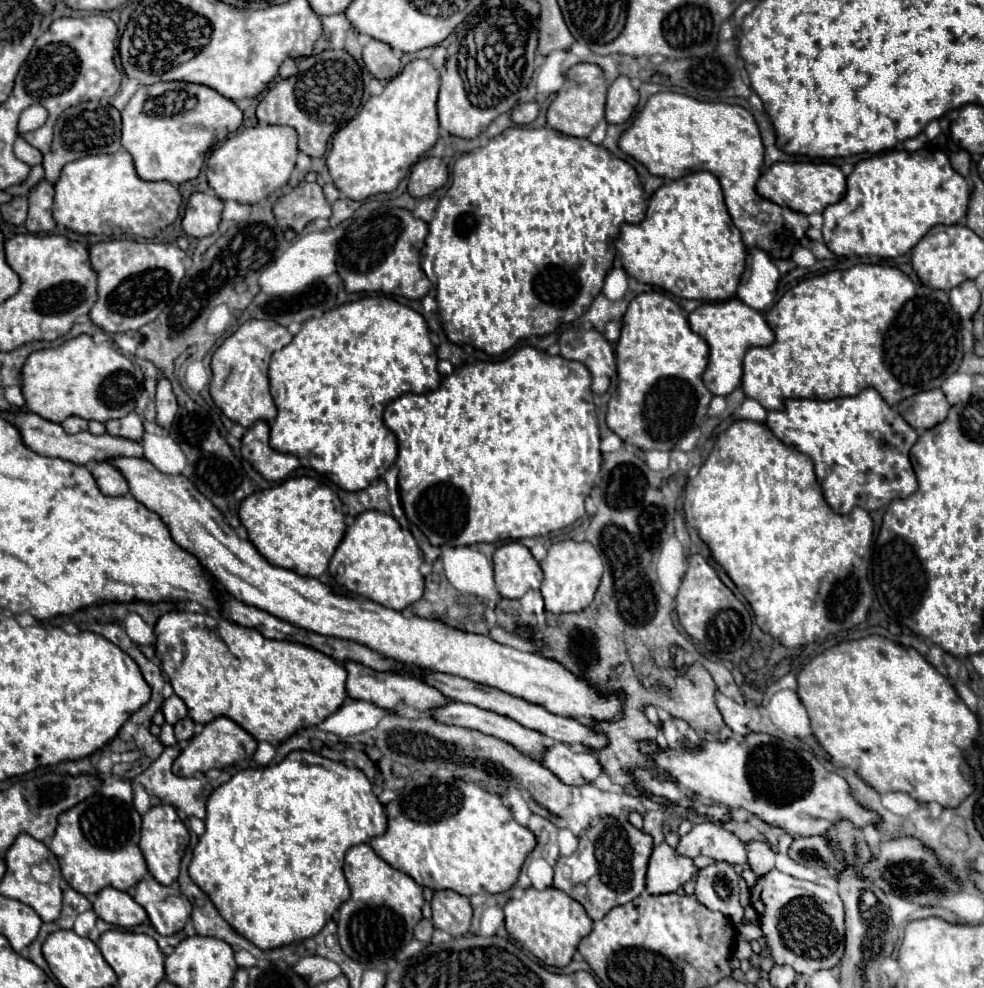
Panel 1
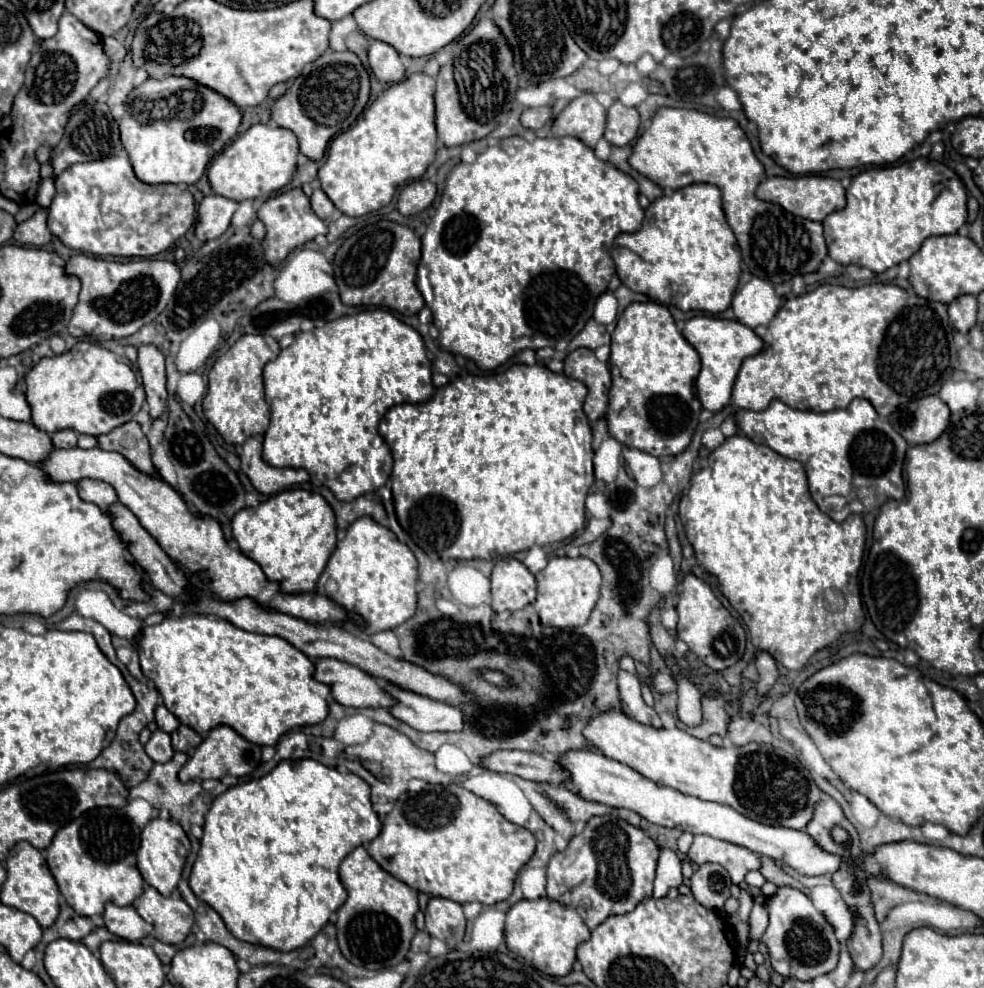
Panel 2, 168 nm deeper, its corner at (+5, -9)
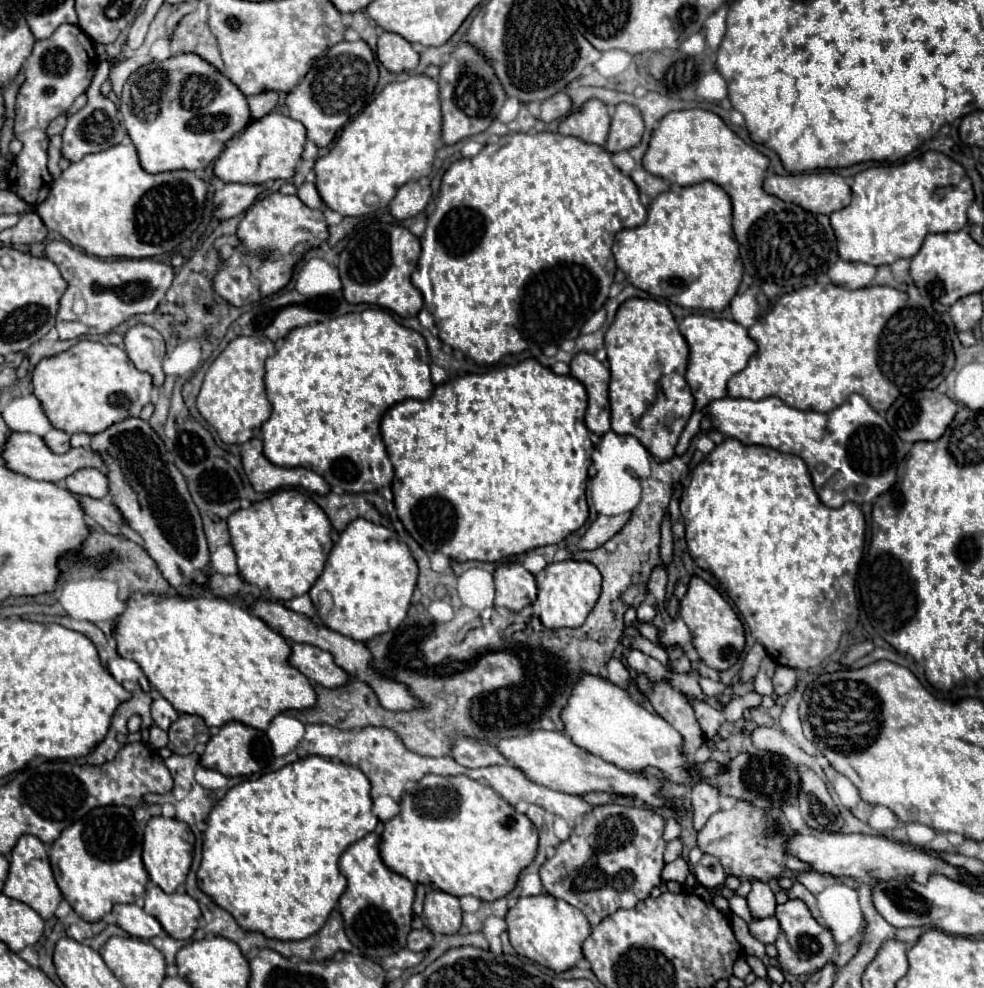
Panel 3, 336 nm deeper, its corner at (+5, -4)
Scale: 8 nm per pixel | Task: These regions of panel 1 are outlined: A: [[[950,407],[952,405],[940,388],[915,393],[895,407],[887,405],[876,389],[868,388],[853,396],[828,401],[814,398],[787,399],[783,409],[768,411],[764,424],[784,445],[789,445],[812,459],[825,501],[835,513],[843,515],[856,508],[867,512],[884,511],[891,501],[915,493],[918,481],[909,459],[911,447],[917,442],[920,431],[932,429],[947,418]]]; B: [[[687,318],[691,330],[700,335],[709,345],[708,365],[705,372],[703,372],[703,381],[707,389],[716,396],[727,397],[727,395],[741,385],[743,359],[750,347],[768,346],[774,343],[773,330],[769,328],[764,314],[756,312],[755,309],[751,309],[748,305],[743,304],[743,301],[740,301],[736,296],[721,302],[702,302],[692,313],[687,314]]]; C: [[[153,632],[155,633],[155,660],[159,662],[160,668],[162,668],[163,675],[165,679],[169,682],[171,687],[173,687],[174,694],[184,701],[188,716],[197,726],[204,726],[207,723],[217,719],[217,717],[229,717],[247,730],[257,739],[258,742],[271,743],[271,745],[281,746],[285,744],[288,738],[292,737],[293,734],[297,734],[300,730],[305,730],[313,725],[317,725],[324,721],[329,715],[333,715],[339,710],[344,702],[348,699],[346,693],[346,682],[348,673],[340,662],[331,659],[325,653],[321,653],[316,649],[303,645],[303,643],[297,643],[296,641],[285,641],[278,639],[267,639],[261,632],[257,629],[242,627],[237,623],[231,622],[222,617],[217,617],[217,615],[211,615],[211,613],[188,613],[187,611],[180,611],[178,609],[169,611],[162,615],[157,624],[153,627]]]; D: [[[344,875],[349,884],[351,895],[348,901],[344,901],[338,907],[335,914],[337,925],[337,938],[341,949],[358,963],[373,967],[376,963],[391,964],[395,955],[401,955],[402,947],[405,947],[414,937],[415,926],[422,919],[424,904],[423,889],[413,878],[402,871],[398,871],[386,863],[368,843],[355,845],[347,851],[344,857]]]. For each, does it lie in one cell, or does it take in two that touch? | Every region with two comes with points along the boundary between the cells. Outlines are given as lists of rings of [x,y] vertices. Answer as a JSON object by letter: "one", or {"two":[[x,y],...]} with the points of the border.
{"A":{"two":[[895,407],[898,414],[918,433]]},"B":"one","C":"one","D":"one"}

